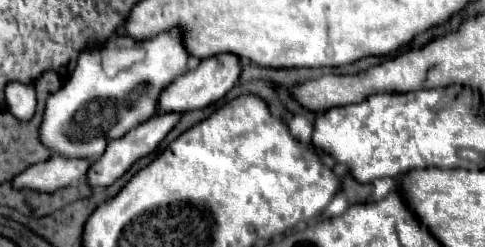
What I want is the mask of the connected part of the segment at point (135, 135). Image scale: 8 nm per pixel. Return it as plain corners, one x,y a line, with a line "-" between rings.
160,114
160,116
152,116
150,120
146,120
144,124
138,124
134,130
130,130
130,134
124,134
122,138
110,142
110,146
106,148
104,156
98,158
96,162
90,164
90,172
86,174
86,184
90,188
98,188
98,186
110,186
114,180
118,180
136,160
152,154
158,144
164,140
164,136
172,130
172,126
180,120
182,114

